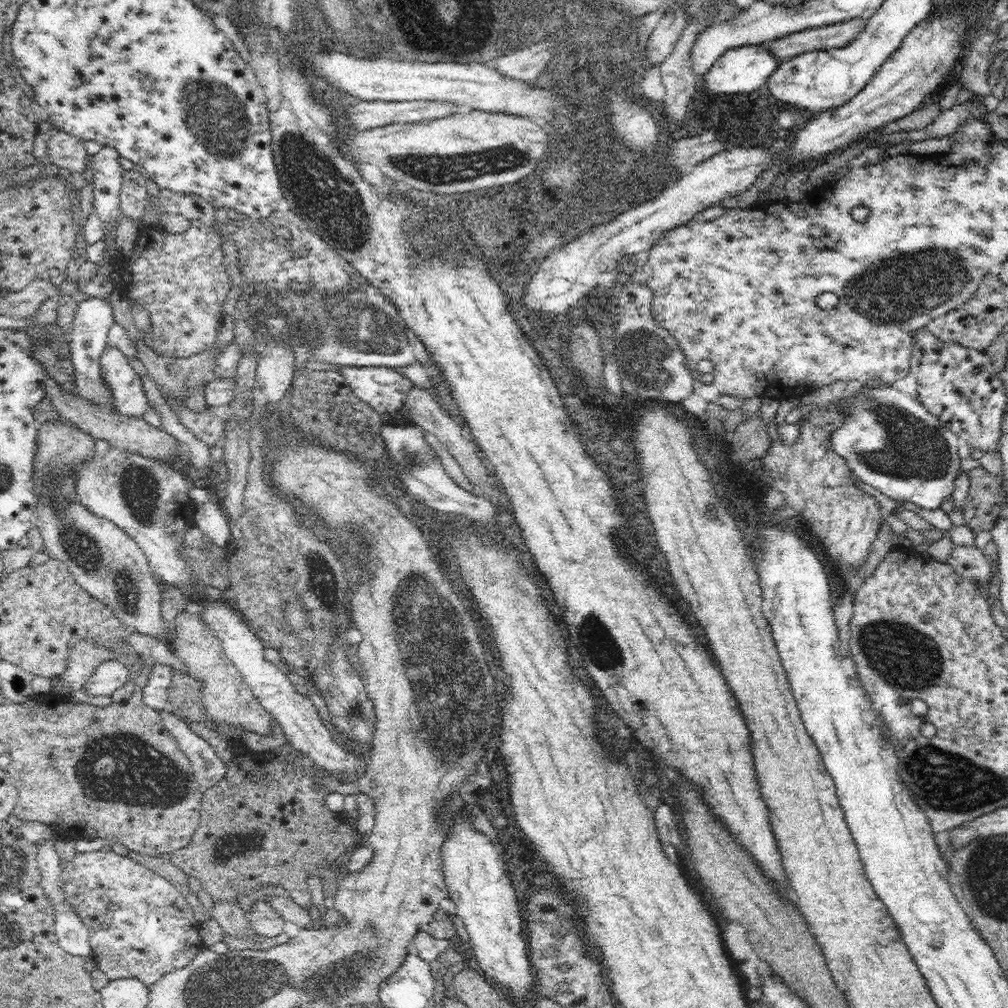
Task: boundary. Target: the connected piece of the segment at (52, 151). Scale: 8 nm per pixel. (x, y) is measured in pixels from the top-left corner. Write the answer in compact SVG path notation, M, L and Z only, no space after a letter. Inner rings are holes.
M62 130L55 133L53 132L48 140L46 159L43 164L56 164L60 168L83 173L89 156L84 149L85 142Z

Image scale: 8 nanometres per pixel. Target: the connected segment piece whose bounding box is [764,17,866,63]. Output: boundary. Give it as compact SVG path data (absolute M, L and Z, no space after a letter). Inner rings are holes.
M866 17L791 32L776 40L764 43L764 47L781 63L812 50L831 50L850 44L865 25Z

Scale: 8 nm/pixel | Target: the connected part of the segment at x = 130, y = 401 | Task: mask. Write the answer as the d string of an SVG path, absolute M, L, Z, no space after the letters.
M106 346L100 357L102 379L112 389L114 408L130 417L144 416L149 407L142 381L117 347Z

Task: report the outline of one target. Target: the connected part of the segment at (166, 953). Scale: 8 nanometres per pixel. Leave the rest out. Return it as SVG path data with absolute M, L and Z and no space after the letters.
M96 851L76 853L72 862L68 862L66 866L62 866L62 891L64 891L64 895L66 895L68 904L76 909L76 913L78 913L80 919L86 923L91 949L94 951L94 954L97 954L96 961L98 968L102 970L111 981L121 978L138 978L144 981L146 986L151 986L157 980L160 980L164 974L184 968L184 966L196 958L196 954L204 947L202 939L200 939L200 931L198 931L200 922L194 919L193 908L186 900L184 894L182 894L182 891L178 890L171 882L168 882L168 880L160 876L153 869L148 869L133 859L118 855L114 853L114 851L108 851L107 854Z

